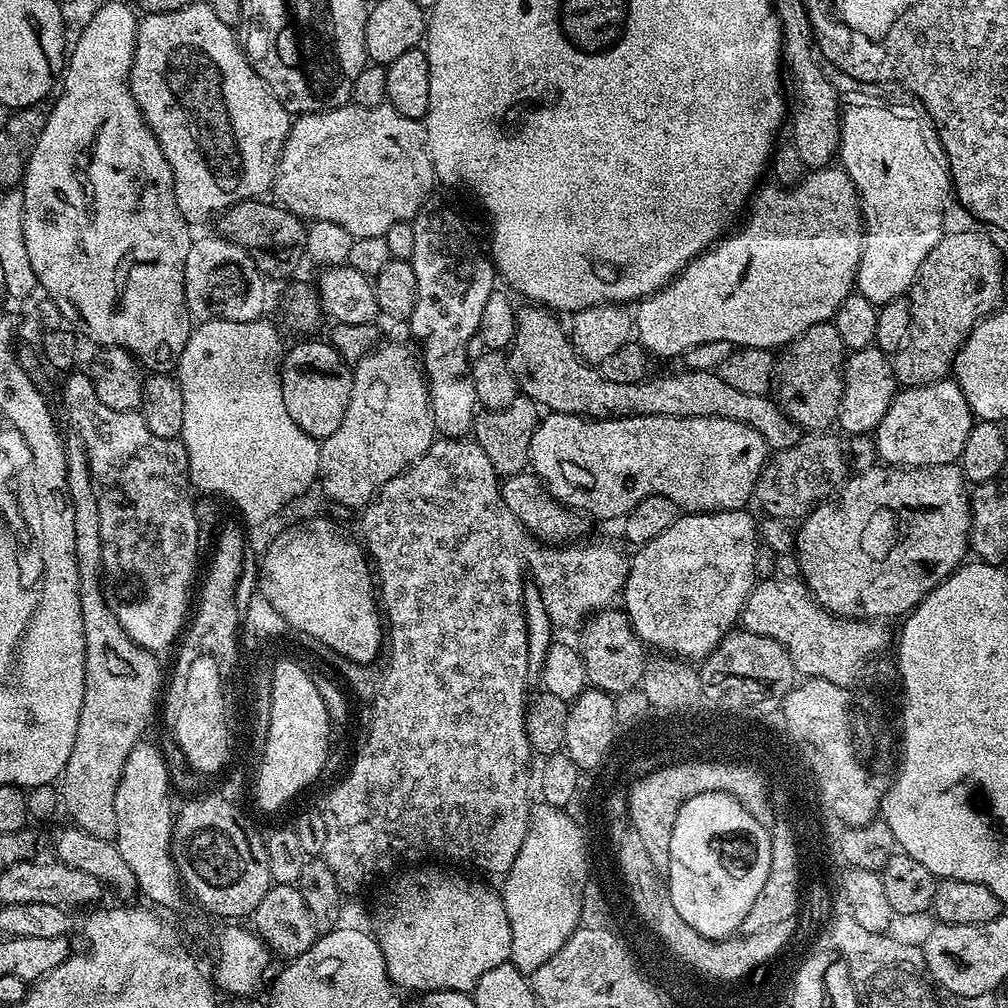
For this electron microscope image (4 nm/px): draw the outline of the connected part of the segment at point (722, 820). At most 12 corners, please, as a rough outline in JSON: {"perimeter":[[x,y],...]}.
{"perimeter":[[731,792],[685,802],[670,902],[735,937],[770,874],[771,840]]}

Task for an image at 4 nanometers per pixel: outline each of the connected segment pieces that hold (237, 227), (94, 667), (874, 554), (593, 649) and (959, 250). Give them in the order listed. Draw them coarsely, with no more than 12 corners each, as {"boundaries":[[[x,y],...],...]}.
{"boundaries":[[[257,198],[218,217],[265,277],[305,263],[306,224]],[[82,438],[64,440],[86,638],[59,795],[116,834],[114,794],[160,692],[157,653],[114,618]],[[956,464],[875,466],[799,521],[835,616],[903,618],[969,555]],[[621,609],[581,627],[589,685],[617,696],[643,683],[648,654]],[[951,232],[910,289],[901,389],[953,371],[997,311],[1004,264],[980,232]]]}

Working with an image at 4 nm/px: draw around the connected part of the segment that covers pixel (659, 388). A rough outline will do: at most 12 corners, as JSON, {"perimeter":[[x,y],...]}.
{"perimeter":[[521,307],[506,355],[541,409],[721,416],[776,452],[802,438],[771,395],[715,371],[610,382],[561,317]]}

